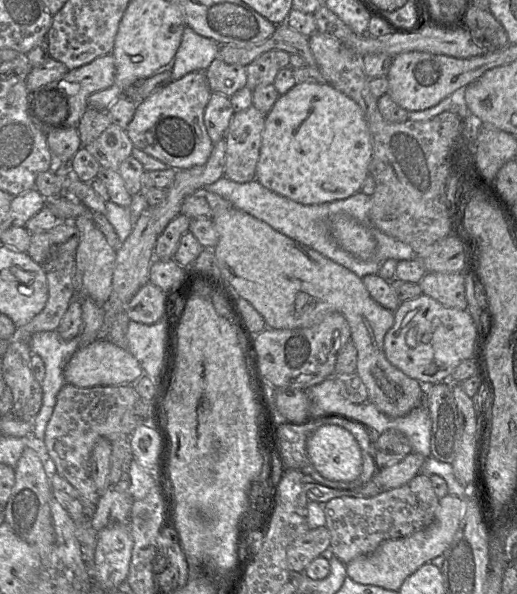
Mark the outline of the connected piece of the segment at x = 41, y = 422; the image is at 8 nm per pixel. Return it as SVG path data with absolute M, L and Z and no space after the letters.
M56 330L37 332L31 336L32 354L39 355L45 365L45 377L41 383L42 406L32 419L33 435L44 440L48 421L53 413L59 391L66 384L64 370L73 354L81 346L80 337L63 339Z

